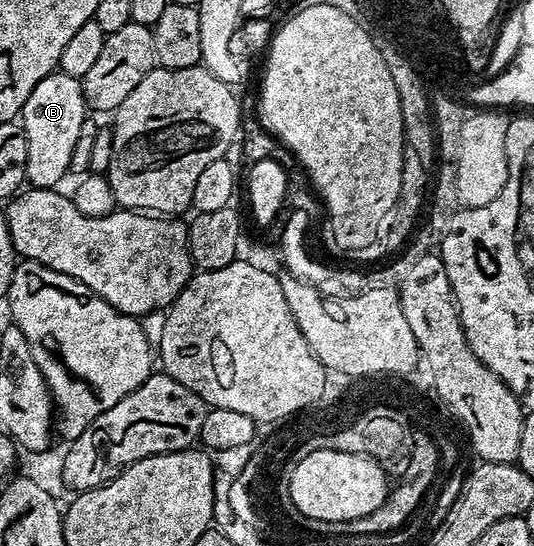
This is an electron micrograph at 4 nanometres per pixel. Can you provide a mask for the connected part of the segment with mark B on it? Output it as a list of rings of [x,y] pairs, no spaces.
[[[56,71],[45,79],[41,79],[41,83],[37,83],[37,87],[33,87],[29,99],[25,99],[21,114],[21,124],[29,147],[29,155],[25,155],[25,175],[28,186],[37,189],[54,189],[62,186],[63,176],[68,176],[71,168],[73,147],[77,144],[81,123],[88,115],[87,101],[83,98],[83,82],[80,78],[70,77]]]

